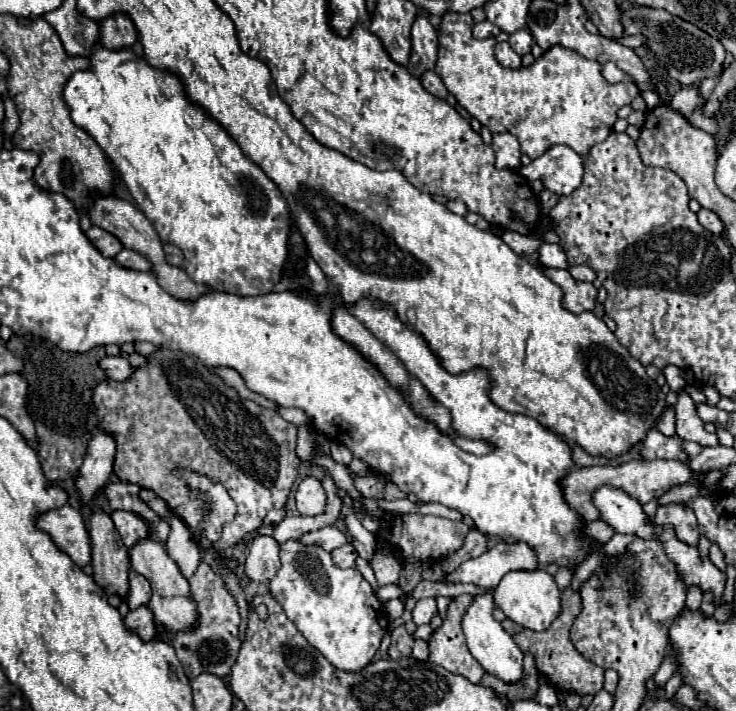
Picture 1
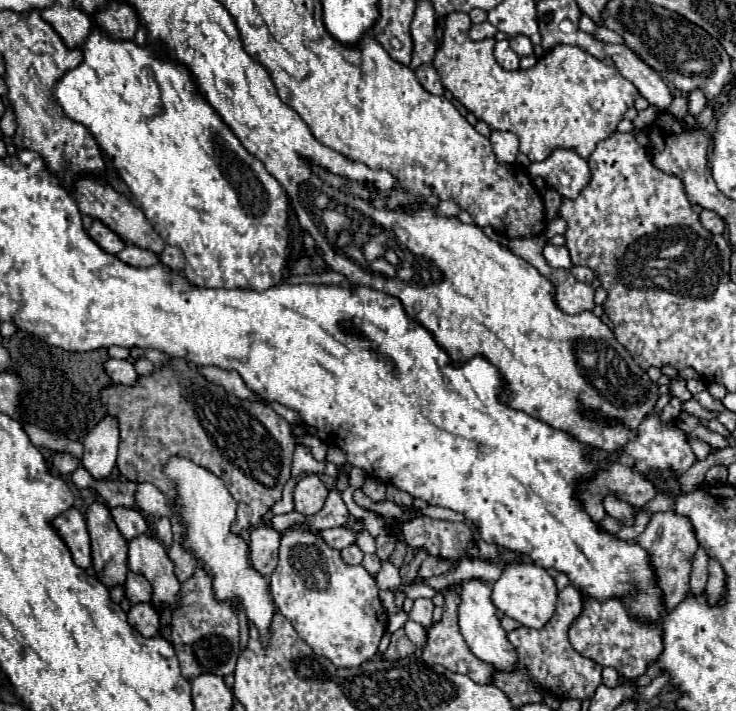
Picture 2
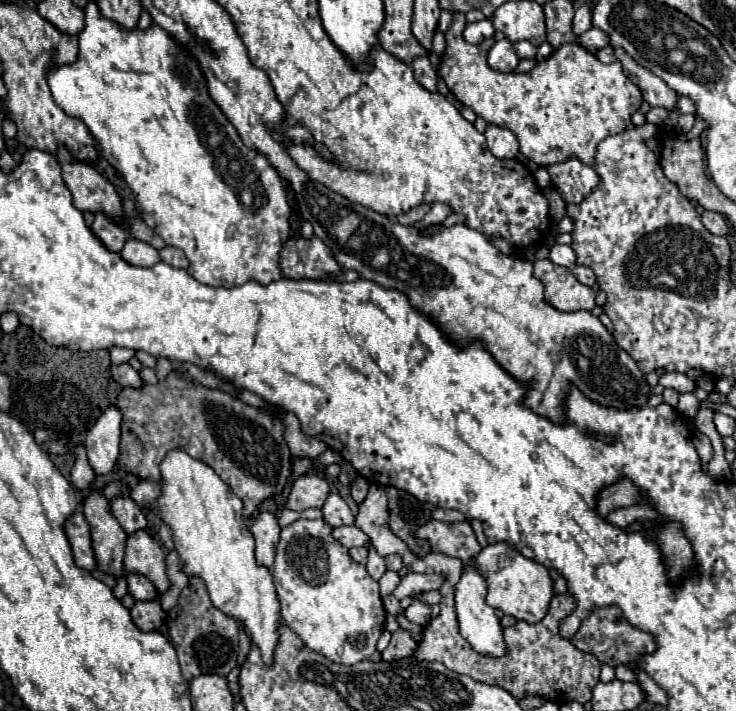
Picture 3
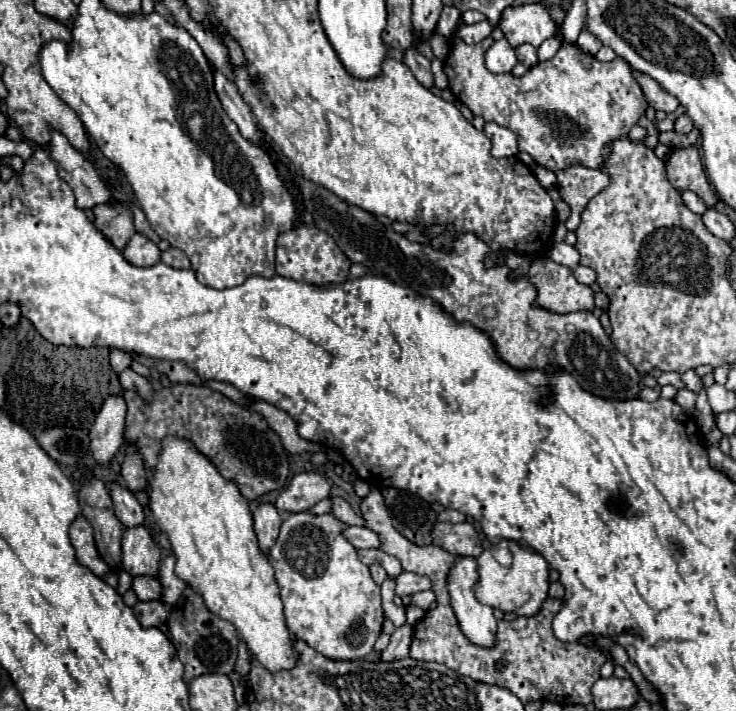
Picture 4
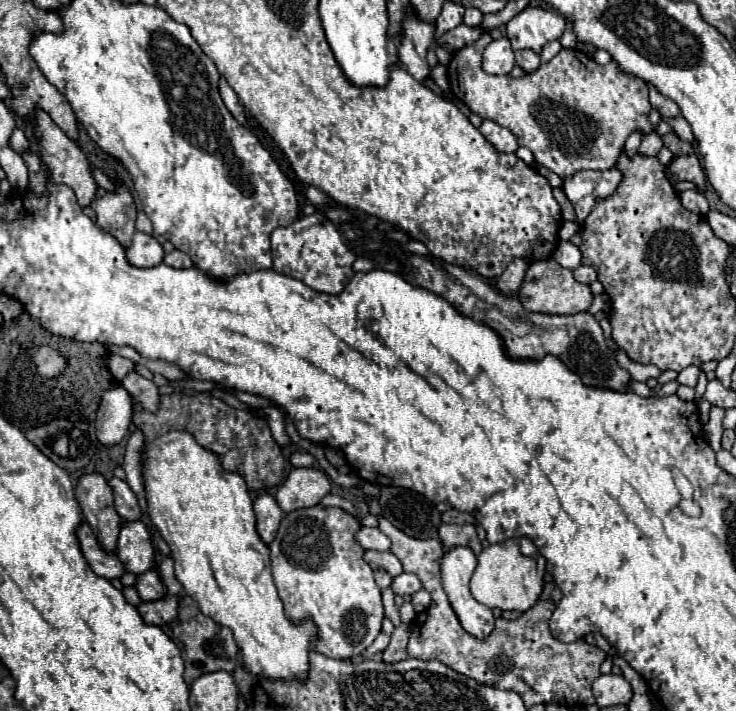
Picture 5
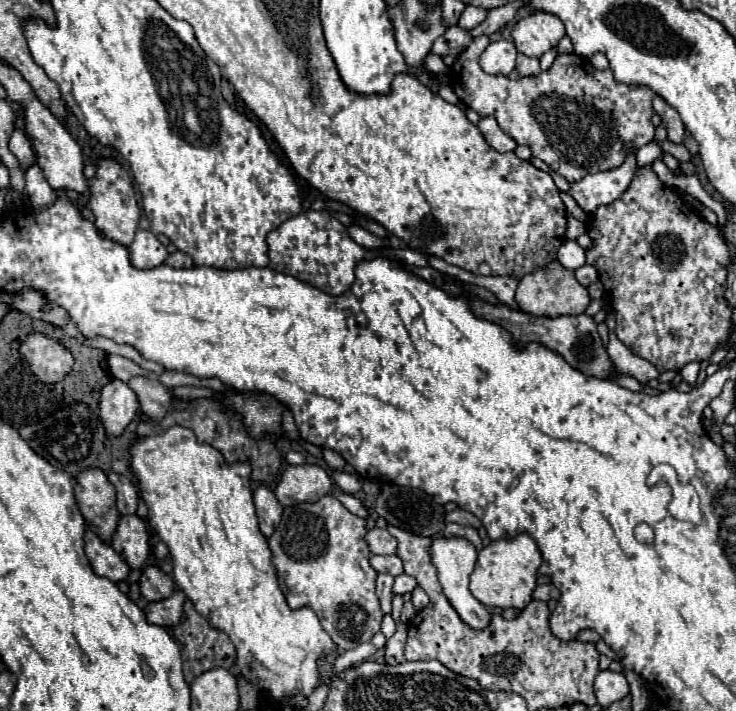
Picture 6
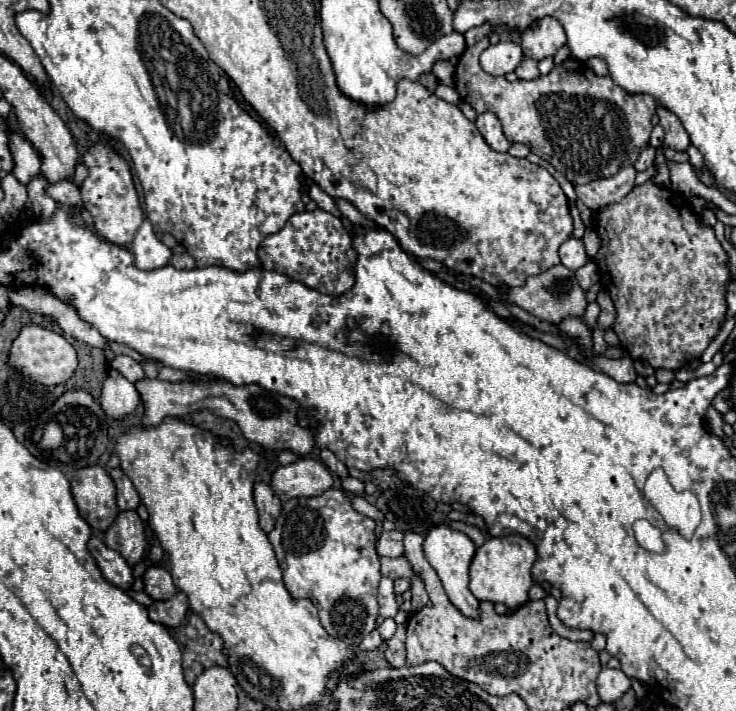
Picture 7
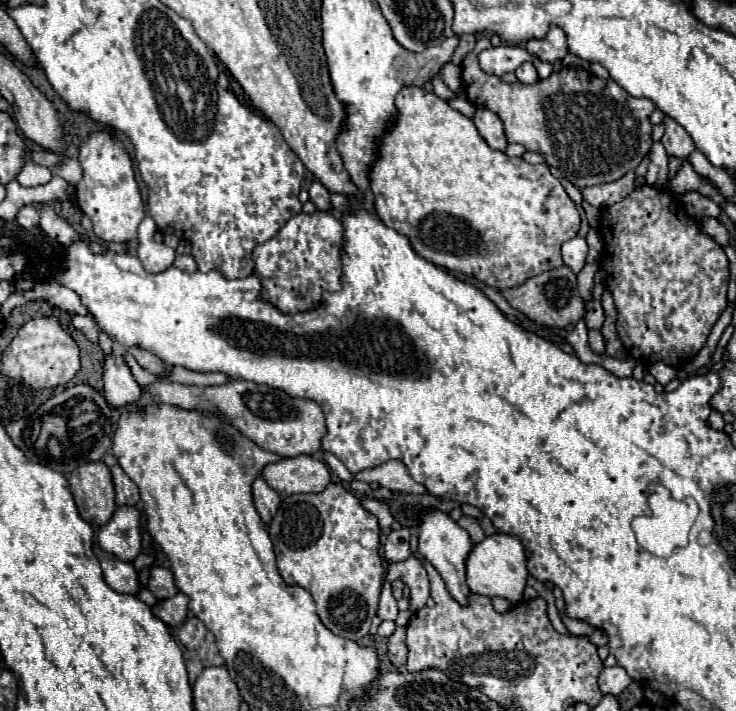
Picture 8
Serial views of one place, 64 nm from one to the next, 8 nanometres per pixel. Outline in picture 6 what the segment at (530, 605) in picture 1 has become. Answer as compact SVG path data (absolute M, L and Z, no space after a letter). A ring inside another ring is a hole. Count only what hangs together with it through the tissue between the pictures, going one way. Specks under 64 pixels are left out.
M518 534L510 540L498 540L478 552L476 568L470 576L470 592L488 608L524 610L532 602L532 592L538 580L542 554L528 534Z

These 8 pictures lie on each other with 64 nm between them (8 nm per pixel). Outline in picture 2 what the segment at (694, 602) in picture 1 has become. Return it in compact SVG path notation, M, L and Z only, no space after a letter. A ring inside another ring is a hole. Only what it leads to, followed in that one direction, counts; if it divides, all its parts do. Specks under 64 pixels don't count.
M700 546L694 554L694 562L692 562L692 572L690 572L690 596L700 596L706 588L706 574L708 568L708 554L704 550L704 546Z

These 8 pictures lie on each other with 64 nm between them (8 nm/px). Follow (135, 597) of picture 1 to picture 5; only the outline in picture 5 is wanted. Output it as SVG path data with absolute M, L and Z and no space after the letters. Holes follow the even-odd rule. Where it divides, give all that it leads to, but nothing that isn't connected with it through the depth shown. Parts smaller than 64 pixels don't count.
M148 570L146 574L140 574L136 578L136 590L144 602L160 600L166 596L166 588L164 588L156 570Z

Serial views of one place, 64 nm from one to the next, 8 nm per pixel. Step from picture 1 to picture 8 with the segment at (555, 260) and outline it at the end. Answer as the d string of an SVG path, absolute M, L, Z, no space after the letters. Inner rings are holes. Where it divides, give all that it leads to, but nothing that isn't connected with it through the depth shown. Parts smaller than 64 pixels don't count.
M576 236L576 238L572 238L572 240L562 244L564 264L570 270L574 270L574 274L578 274L578 270L582 270L582 266L586 264L586 254L588 254L588 244L580 236Z

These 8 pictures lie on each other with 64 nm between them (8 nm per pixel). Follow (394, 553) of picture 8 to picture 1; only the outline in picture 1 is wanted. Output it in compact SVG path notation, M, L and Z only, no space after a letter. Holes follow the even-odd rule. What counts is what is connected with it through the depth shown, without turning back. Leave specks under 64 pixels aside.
M326 526L326 528L314 530L314 532L302 534L302 536L298 538L298 542L304 544L304 546L314 544L314 546L330 552L330 550L346 544L346 534L344 534L342 530L338 530L338 528L334 528L334 526Z

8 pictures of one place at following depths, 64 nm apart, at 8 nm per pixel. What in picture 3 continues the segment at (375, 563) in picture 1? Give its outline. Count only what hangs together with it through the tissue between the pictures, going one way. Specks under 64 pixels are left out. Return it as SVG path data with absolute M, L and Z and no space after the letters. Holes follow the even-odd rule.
M386 570L384 576L378 580L378 584L380 584L380 594L386 596L386 594L390 594L392 590L396 590L396 586L400 584L400 576L398 576L398 572L394 572L394 570Z

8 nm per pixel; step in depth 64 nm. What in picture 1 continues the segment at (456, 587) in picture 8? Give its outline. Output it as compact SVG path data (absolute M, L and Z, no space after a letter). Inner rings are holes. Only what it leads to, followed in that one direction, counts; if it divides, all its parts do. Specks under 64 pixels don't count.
M490 594L476 596L472 606L468 608L468 612L462 620L462 628L464 628L464 636L466 636L466 642L468 642L470 654L480 662L480 666L488 674L496 676L504 684L524 682L526 674L524 674L524 668L522 668L522 652L516 646L516 642L512 640L512 636L502 628L502 624L492 618L492 610L494 610L494 600L492 600Z

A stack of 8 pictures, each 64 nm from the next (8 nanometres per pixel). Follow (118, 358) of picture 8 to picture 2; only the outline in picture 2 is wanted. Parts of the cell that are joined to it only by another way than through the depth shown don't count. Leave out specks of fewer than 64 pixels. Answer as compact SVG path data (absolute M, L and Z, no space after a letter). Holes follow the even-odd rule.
M104 418L98 426L84 438L84 456L82 466L90 472L92 478L108 478L118 452L118 428L114 418Z

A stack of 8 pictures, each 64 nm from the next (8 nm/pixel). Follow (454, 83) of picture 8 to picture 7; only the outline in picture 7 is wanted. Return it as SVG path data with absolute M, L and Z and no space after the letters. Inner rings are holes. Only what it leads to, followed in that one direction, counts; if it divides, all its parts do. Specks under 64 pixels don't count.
M436 60L436 62L432 64L432 74L434 74L442 84L448 84L448 86L454 84L454 80L452 80L454 66L452 66L450 62L446 62L446 60Z

